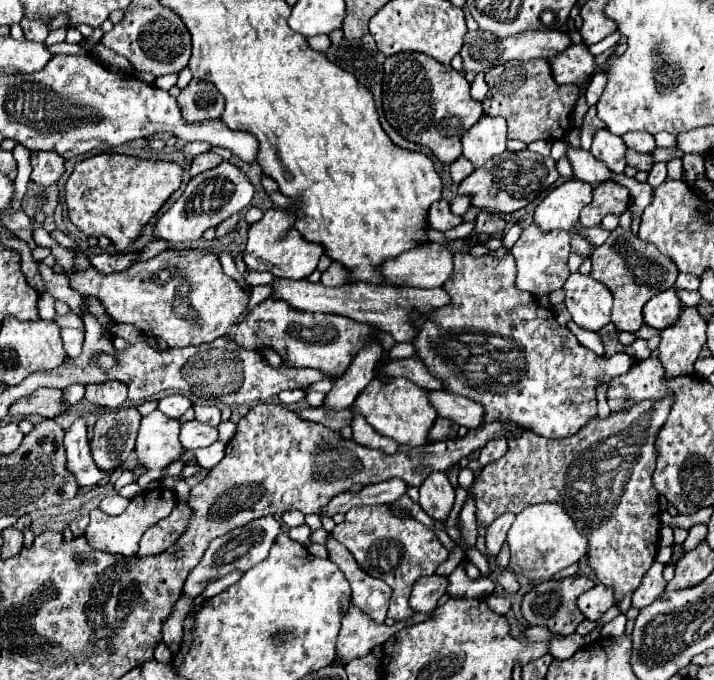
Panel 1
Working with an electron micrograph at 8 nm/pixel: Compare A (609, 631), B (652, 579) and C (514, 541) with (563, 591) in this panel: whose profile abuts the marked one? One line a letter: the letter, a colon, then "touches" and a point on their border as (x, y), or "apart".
A: apart
B: apart
C: touches (542, 579)

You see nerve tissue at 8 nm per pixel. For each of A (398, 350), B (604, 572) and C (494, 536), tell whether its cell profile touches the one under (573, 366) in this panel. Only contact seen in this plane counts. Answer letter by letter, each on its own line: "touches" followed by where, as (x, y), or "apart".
A: touches (413, 348)
B: touches (557, 437)
C: apart

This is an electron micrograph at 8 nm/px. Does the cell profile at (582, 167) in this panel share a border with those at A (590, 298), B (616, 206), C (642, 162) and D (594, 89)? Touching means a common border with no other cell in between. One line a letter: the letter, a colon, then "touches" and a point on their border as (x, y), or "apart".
A: apart
B: touches (602, 182)
C: apart
D: apart

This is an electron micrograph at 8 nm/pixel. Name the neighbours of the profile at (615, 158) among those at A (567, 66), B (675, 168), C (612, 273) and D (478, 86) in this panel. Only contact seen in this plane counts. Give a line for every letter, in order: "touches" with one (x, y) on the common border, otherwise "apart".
A: apart
B: apart
C: apart
D: apart

